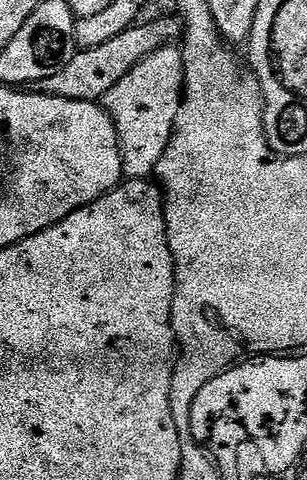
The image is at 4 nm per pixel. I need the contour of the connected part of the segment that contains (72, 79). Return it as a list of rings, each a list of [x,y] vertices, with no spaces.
[[[177,18],[158,19],[155,23],[139,21],[124,33],[120,33],[120,37],[112,37],[112,41],[96,49],[75,50],[72,61],[68,61],[68,65],[64,65],[60,73],[36,84],[37,90],[41,94],[64,97],[68,101],[93,103],[105,100],[108,89],[112,89],[116,81],[129,75],[130,70],[140,65],[140,61],[144,61],[156,48],[173,44],[183,34],[183,31],[184,28]]]

